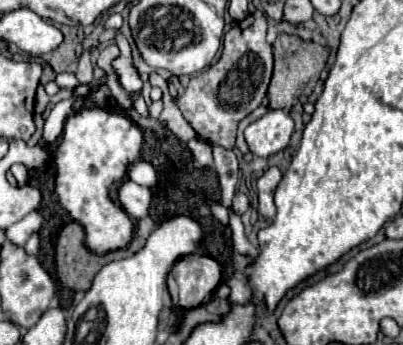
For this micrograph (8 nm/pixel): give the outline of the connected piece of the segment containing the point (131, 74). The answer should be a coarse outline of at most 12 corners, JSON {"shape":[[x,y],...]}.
{"shape":[[123,34],[115,36],[121,54],[113,60],[119,86],[141,90],[143,80],[133,64],[131,46]]}

